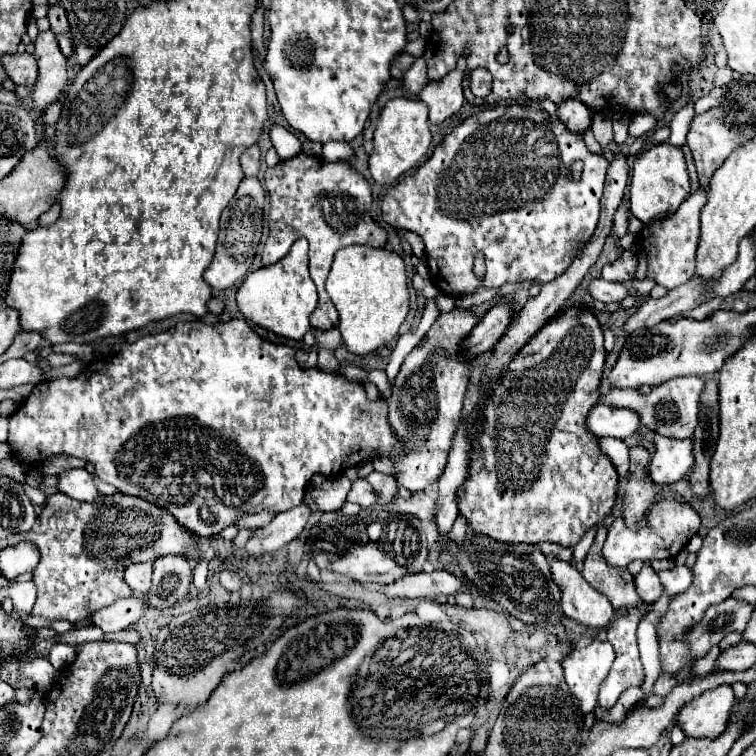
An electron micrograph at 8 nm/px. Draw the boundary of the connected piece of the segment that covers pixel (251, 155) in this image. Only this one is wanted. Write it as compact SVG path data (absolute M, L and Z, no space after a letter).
M257 145L249 147L249 149L241 155L241 167L243 167L245 177L257 177L259 167L261 167L261 161L259 161L259 147L257 147Z

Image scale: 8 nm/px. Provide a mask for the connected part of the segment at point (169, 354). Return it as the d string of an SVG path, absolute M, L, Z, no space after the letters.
M227 319L227 321L217 321L217 323L205 323L205 321L183 321L177 323L175 327L157 333L157 335L147 335L141 337L135 343L125 343L123 349L117 355L111 355L107 359L97 359L91 361L77 377L59 377L53 381L43 381L39 383L33 393L19 405L17 413L11 415L11 425L9 425L9 443L13 447L15 455L25 455L33 463L43 461L49 455L65 453L79 457L83 461L89 461L95 465L95 473L99 475L101 481L111 483L117 487L117 491L135 495L141 499L147 499L155 503L157 507L167 509L185 525L189 531L201 535L201 537L211 537L221 533L225 527L237 523L243 515L247 513L259 513L261 509L269 507L277 513L289 511L297 505L303 503L303 493L311 481L313 475L325 475L325 477L335 477L343 475L347 467L359 465L359 463L369 463L375 457L401 457L407 453L405 441L393 431L389 423L389 405L387 401L369 401L365 387L361 383L347 381L341 373L327 373L321 369L301 369L295 361L295 351L293 347L285 343L271 343L257 335L251 325L247 325L245 319Z

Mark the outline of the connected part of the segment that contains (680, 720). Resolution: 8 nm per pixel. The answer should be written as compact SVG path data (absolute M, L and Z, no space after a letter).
M721 685L683 705L677 713L677 725L691 739L717 739L725 731L733 707L733 689Z

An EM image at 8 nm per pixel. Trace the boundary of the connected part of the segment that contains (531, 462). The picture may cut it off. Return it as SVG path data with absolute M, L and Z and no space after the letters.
M573 305L565 309L561 315L553 317L523 349L517 353L517 357L511 361L509 369L505 371L505 377L501 377L501 385L497 385L497 393L493 393L493 401L489 401L489 409L485 409L485 421L477 425L477 453L473 453L473 465L469 469L469 485L465 485L465 493L461 493L461 515L467 519L469 527L473 531L485 533L497 541L505 543L557 543L563 547L575 547L581 537L603 521L605 515L611 513L617 497L617 485L619 475L613 467L613 463L599 451L597 439L591 433L585 433L585 413L593 405L597 405L599 399L599 383L605 363L605 349L603 349L603 333L597 317L591 309L585 305Z

